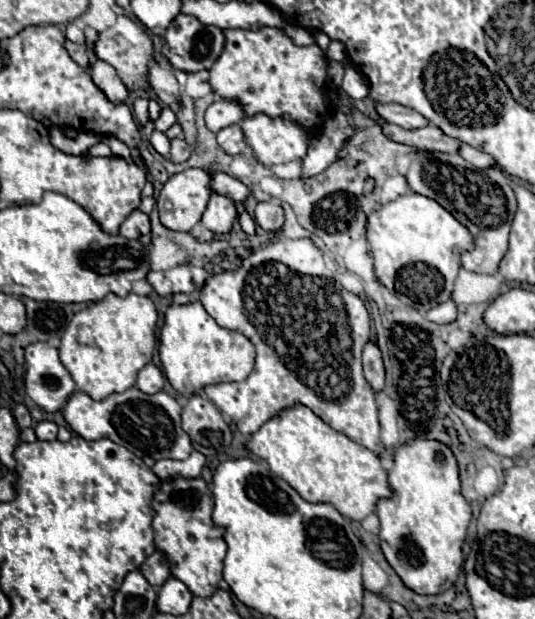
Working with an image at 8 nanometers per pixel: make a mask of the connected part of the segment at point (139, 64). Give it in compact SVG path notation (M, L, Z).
M118 16L114 26L100 32L98 40L94 44L94 52L100 60L104 60L104 62L108 62L116 68L118 76L128 86L128 90L132 90L132 92L136 92L136 90L150 92L152 90L150 82L148 82L148 76L150 76L150 68L158 64L156 58L154 58L154 44L152 44L150 34L138 22L134 22L132 18Z

